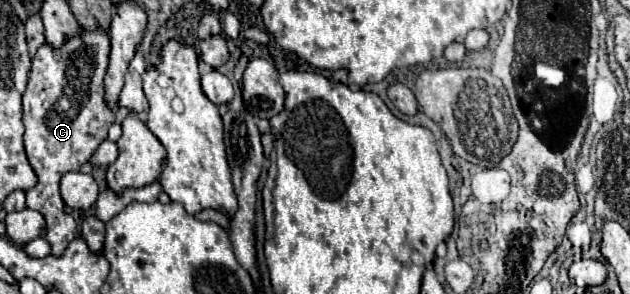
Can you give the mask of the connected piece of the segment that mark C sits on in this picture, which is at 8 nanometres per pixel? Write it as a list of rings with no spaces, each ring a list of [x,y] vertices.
[[[99,26],[95,30],[83,30],[77,36],[67,36],[65,44],[59,48],[49,46],[47,42],[35,52],[33,56],[33,66],[31,66],[31,74],[29,74],[29,84],[27,90],[23,94],[23,124],[25,124],[25,152],[27,158],[39,178],[37,186],[27,190],[27,208],[33,208],[37,212],[41,212],[47,220],[47,230],[45,230],[45,240],[49,240],[51,248],[53,248],[53,256],[61,256],[65,246],[77,238],[77,224],[73,220],[73,216],[63,212],[63,198],[59,194],[59,180],[65,172],[79,172],[79,168],[91,158],[91,154],[97,150],[97,146],[107,138],[107,130],[109,126],[115,122],[115,114],[105,106],[103,94],[103,76],[109,64],[109,50],[111,50],[111,42],[109,42],[109,32],[107,30],[99,30]]]

